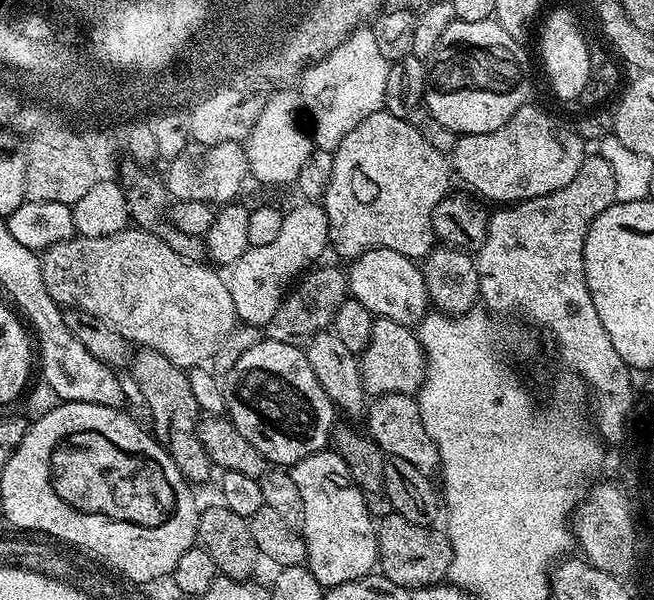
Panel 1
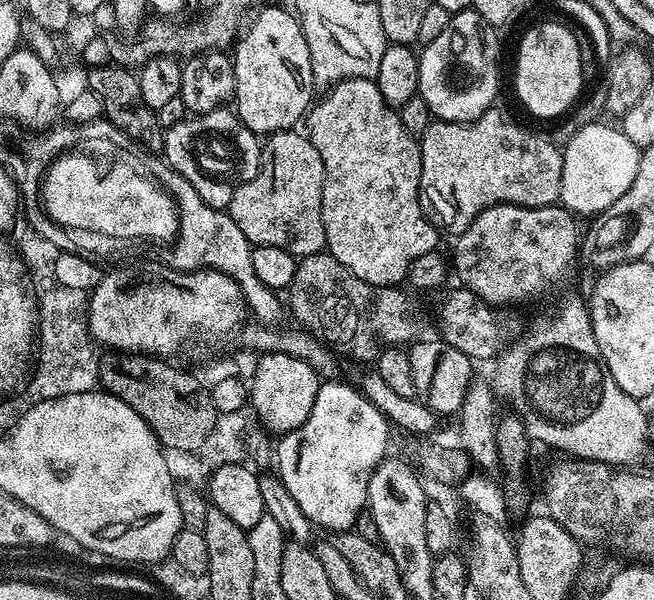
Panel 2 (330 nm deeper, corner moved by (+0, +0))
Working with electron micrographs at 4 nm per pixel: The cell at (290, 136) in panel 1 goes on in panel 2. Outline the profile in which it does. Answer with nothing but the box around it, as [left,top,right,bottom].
[234,8,314,134]

